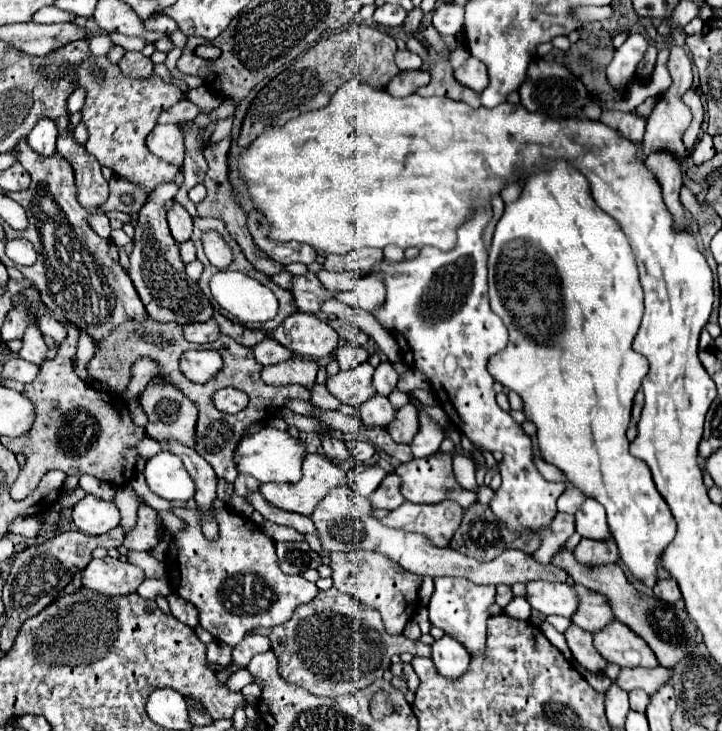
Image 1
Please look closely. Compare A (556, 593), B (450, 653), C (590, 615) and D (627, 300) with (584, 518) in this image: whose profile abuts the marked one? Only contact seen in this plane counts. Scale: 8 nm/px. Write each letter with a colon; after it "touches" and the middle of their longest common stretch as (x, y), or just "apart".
A: apart
B: apart
C: apart
D: touches (606, 519)

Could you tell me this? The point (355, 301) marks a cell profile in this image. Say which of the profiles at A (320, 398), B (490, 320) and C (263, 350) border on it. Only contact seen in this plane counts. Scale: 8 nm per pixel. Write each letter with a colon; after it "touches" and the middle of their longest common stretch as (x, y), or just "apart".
A: apart
B: touches (385, 289)
C: apart

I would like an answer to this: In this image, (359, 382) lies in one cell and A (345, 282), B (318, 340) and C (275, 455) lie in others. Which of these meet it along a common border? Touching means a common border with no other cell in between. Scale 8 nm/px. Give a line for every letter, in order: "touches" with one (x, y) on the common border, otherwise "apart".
A: apart
B: apart
C: apart

